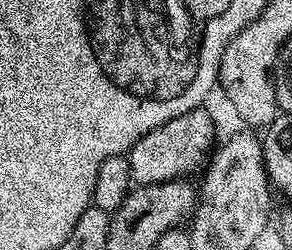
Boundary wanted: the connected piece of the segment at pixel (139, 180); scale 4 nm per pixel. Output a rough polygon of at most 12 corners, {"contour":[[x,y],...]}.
{"contour":[[202,109],[127,152],[134,184],[185,179],[206,166],[216,127]]}

